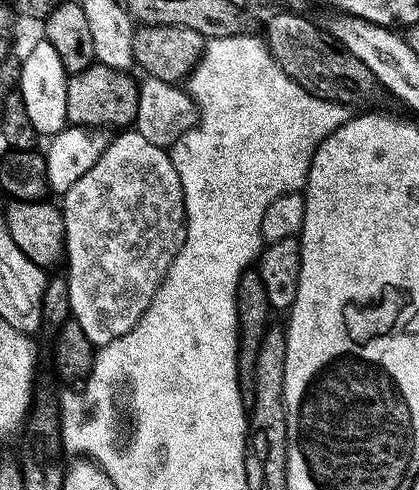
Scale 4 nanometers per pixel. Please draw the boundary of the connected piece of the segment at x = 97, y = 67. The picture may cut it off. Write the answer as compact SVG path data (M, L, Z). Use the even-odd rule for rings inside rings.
M94 62L86 70L71 73L67 77L68 85L66 86L66 114L67 123L76 125L80 128L91 130L124 130L135 121L138 114L139 90L137 81L130 78L127 71L112 69L110 66Z

